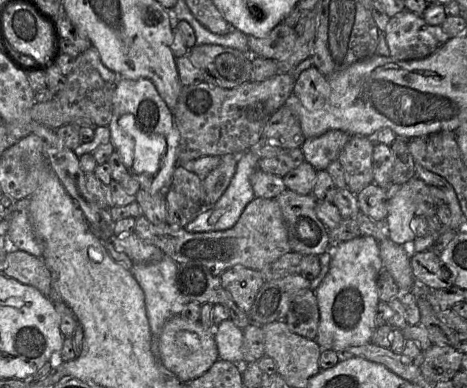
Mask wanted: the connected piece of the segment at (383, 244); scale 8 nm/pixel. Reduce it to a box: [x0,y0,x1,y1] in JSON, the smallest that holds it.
[379,237,415,292]

